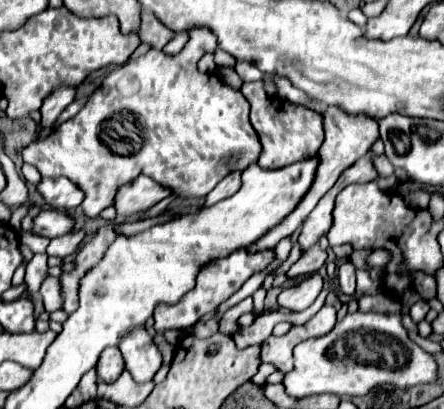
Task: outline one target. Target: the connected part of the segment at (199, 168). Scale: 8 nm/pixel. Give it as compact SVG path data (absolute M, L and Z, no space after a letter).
M196 26L186 32L188 42L180 54L166 56L164 52L146 52L112 70L74 118L60 124L60 128L44 140L32 142L22 150L24 162L36 166L42 176L66 176L84 190L86 198L80 208L88 218L96 218L104 208L112 206L116 188L132 182L140 174L170 188L178 198L200 198L206 196L226 174L244 170L258 162L262 144L248 120L250 102L240 90L228 86L216 74L208 76L196 70L198 58L216 50L214 32L206 26Z

